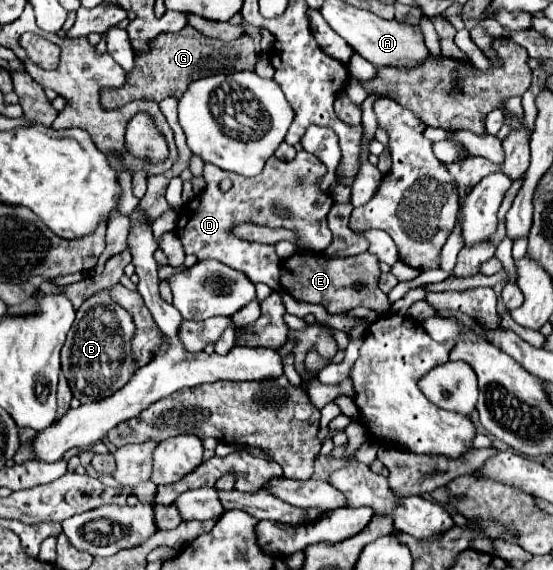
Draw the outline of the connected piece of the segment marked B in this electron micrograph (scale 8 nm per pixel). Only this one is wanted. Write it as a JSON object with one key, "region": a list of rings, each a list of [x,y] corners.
{"region":[[[100,291],[92,295],[76,313],[76,321],[66,337],[66,347],[62,349],[62,373],[72,389],[72,395],[80,399],[80,403],[102,399],[122,389],[136,361],[132,357],[130,341],[134,335],[134,321],[120,305],[116,305],[108,291]]]}

